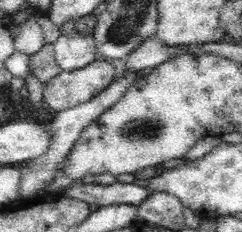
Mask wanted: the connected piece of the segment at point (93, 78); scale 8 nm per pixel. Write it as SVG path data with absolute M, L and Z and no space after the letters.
M98 58L83 68L61 71L43 84L43 101L52 112L62 112L92 100L115 81L109 60Z

